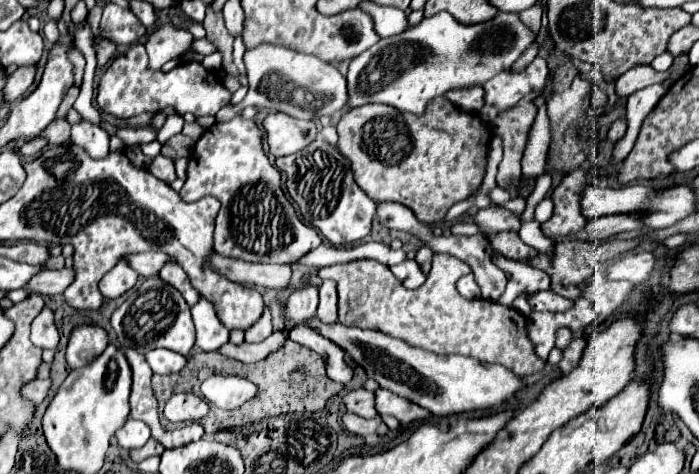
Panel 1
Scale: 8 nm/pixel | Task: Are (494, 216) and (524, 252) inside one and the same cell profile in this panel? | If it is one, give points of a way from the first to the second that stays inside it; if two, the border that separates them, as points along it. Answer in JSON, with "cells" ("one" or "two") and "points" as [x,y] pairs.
{"cells":"two","points":[[489,237],[491,237],[491,235],[494,233],[500,233],[506,230],[513,230],[518,232]]}

